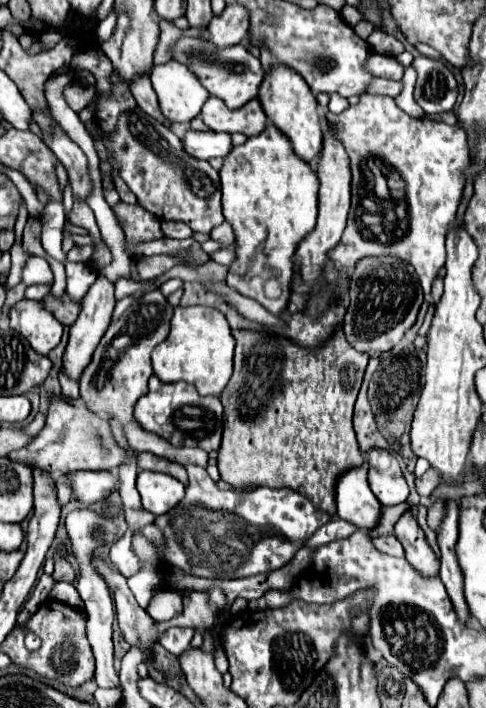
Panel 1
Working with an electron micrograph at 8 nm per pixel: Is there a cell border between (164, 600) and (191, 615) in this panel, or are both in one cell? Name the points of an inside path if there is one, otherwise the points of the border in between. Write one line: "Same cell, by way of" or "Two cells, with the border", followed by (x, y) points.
Two cells, with the border (156, 622), (170, 621), (171, 619), (174, 619), (175, 617), (181, 615), (184, 609), (184, 603), (182, 600), (183, 595)

